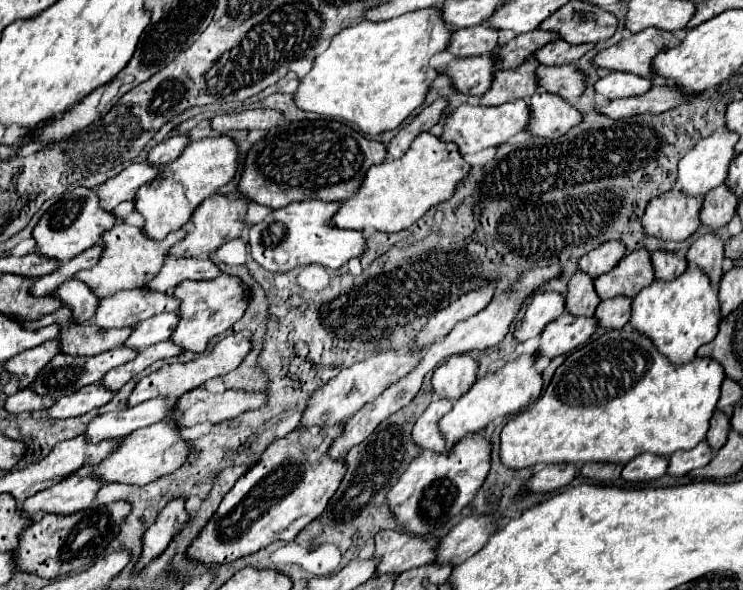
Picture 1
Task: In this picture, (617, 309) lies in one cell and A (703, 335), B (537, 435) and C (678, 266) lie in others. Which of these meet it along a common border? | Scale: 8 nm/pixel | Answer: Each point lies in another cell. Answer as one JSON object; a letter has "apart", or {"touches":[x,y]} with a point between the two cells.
{"A":{"touches":[630,311]},"B":{"touches":[617,329]},"C":"apart"}

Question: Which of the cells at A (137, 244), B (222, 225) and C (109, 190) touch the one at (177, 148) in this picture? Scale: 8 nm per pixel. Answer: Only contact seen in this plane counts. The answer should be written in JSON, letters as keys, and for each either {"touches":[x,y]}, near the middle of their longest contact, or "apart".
{"A":"apart","B":"apart","C":{"touches":[155,164]}}

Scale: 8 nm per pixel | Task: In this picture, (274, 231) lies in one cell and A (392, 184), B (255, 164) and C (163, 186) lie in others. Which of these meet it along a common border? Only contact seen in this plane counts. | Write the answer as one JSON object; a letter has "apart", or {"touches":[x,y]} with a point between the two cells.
{"A":{"touches":[344,227]},"B":{"touches":[308,199]},"C":"apart"}

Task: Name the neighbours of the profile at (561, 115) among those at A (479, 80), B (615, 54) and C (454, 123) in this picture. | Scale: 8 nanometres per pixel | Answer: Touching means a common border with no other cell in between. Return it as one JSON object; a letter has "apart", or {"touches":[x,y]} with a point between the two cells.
{"A":"apart","B":"apart","C":{"touches":[530,115]}}

